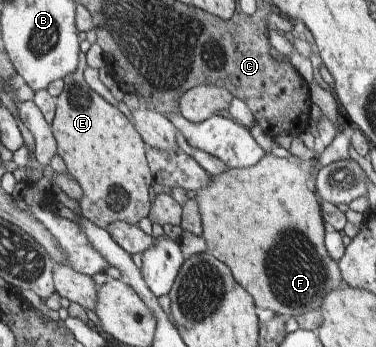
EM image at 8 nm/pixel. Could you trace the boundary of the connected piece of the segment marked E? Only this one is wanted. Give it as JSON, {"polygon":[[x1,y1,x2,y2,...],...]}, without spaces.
{"polygon":[[83,46,79,55,78,67,74,70,74,73,63,77,64,91,56,96,57,108,51,123,51,130,57,141,57,154,65,161,70,175,76,179,84,192,79,201,82,215,104,229,108,224,115,221,135,224,140,219,148,217,148,211,150,211,152,175,150,175,150,169,148,169,142,136,137,129,134,129,134,125,118,111,116,106,108,103,88,86,88,83,84,80,86,67,87,55,85,46]]}

